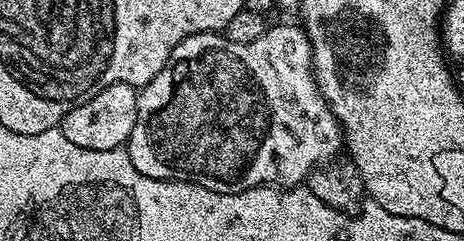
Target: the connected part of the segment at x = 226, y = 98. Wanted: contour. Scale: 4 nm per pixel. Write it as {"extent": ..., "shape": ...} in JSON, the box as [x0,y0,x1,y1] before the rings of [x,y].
{"extent":[127,24,343,192],"shape":[[[277,24],[266,27],[263,38],[256,42],[247,42],[247,46],[238,46],[235,42],[227,42],[224,35],[215,32],[195,34],[175,46],[171,50],[171,58],[151,78],[151,82],[140,89],[137,94],[137,113],[135,114],[135,130],[131,130],[127,151],[135,170],[139,174],[147,174],[147,178],[156,180],[186,180],[188,184],[198,184],[212,192],[242,192],[248,188],[276,186],[280,189],[301,186],[309,179],[309,173],[320,164],[326,163],[338,155],[343,148],[343,129],[341,123],[331,114],[329,104],[317,89],[317,80],[313,77],[313,48],[305,36],[304,27],[293,24]]]}

